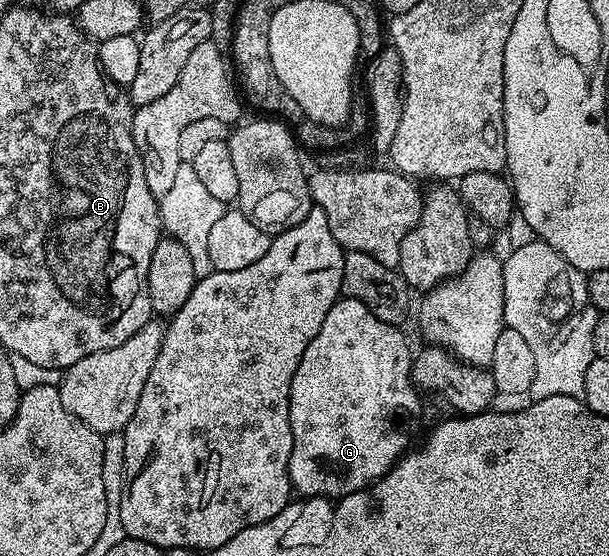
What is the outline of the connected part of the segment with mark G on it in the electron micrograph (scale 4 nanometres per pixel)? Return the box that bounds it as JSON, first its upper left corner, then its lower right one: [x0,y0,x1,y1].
[288,298,421,499]

